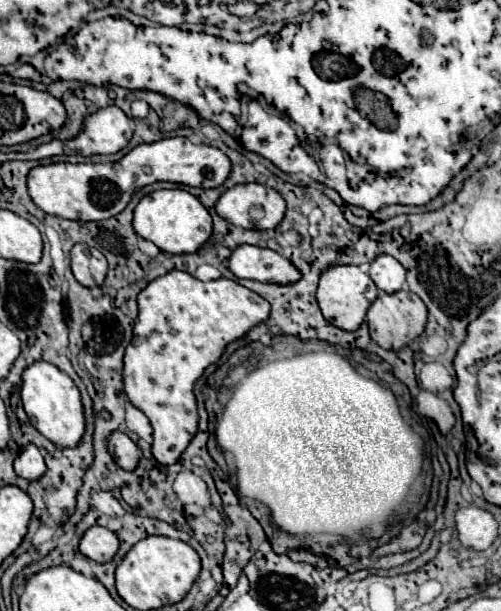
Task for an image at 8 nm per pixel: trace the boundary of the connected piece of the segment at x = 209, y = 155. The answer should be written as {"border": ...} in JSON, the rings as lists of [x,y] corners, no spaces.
{"border":[[[165,137],[153,143],[141,143],[133,147],[121,161],[119,169],[111,165],[93,165],[93,163],[51,163],[37,165],[27,175],[29,195],[37,207],[45,213],[75,219],[75,221],[101,221],[121,213],[133,191],[155,183],[171,181],[191,187],[217,187],[221,185],[231,171],[229,157],[211,145],[193,145],[187,137]]]}

